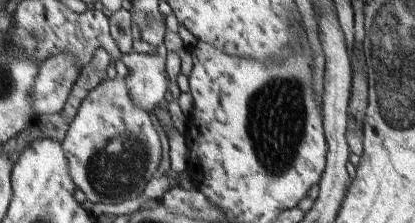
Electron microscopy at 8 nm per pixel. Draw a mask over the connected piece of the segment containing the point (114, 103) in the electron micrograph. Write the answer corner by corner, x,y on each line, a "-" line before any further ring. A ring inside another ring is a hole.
106,78
88,93
75,119
70,123
62,146
65,157
68,159
69,177
92,203
119,204
139,197
147,183
157,177
157,171
163,159
161,139
151,121
150,113
135,107
125,79

